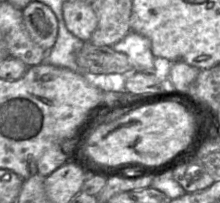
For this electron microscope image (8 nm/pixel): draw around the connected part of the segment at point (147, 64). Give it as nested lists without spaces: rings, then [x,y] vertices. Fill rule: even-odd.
[[[130,31],[111,48],[118,53],[126,55],[136,72],[163,72],[165,68],[172,64],[166,59],[155,58],[151,50],[150,40],[133,31]]]

